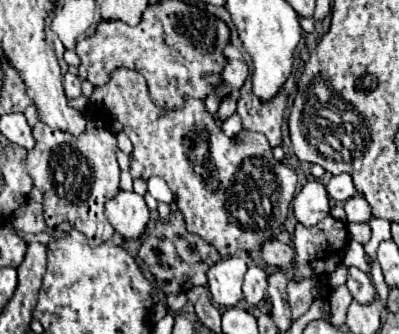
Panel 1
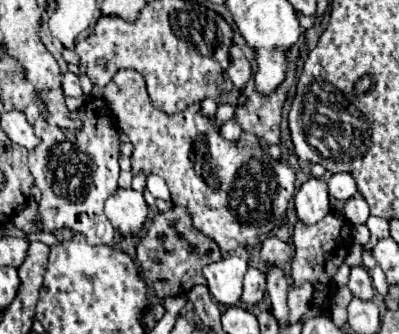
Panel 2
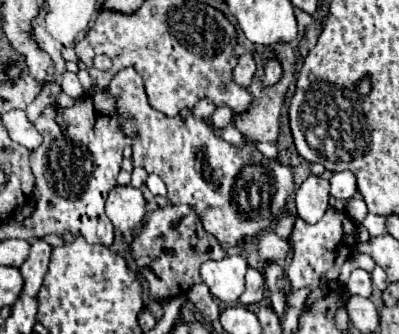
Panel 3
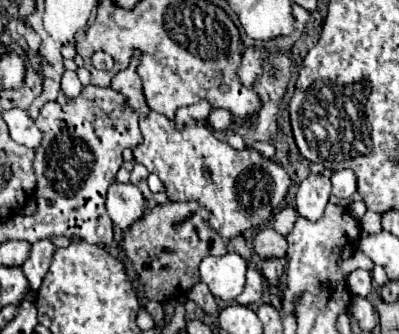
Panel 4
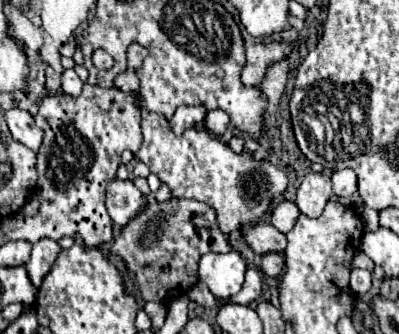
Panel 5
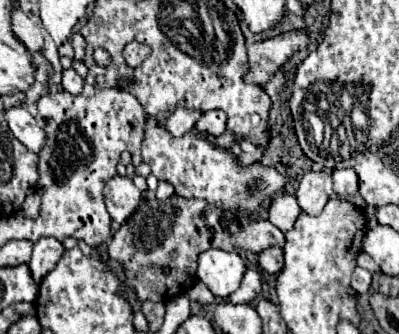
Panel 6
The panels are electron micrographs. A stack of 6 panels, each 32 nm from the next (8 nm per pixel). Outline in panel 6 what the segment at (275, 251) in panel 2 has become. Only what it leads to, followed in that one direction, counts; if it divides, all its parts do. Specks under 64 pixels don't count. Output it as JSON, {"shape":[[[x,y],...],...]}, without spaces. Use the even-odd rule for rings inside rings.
{"shape":[[[146,196],[136,214],[130,216],[112,236],[108,256],[122,262],[126,280],[136,290],[140,300],[168,302],[180,294],[186,294],[186,290],[198,282],[198,254],[210,248],[226,252],[242,248],[260,254],[262,250],[274,246],[284,248],[284,234],[268,220],[248,220],[234,234],[230,234],[220,226],[220,210],[204,200],[186,200],[180,196],[156,200],[154,196]]]}

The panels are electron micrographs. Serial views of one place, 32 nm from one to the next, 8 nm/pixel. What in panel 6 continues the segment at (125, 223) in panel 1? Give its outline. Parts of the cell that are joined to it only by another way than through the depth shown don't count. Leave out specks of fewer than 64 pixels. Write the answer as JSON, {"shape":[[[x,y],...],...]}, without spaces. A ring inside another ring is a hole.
{"shape":[[[114,176],[104,186],[104,200],[112,220],[124,224],[138,210],[140,202],[144,200],[144,194],[132,184],[130,178]]]}

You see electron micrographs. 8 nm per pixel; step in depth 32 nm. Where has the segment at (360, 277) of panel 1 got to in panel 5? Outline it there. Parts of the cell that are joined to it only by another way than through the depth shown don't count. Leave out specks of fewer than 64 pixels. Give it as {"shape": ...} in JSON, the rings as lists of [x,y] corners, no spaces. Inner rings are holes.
{"shape":[[[354,268],[352,274],[350,274],[350,288],[352,288],[352,292],[358,294],[358,296],[364,296],[370,290],[370,278],[372,278],[372,274],[368,270]]]}

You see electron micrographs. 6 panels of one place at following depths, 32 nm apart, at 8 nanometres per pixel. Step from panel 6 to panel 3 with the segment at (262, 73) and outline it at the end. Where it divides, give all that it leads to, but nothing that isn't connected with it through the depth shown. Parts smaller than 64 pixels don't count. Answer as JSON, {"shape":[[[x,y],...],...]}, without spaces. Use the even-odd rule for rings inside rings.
{"shape":[[[248,54],[248,56],[242,56],[242,58],[238,60],[238,64],[234,66],[234,70],[232,70],[234,82],[236,82],[238,86],[244,86],[244,88],[250,84],[250,80],[252,80],[254,74],[256,74],[256,64],[254,64],[254,60],[252,60],[250,54]]]}

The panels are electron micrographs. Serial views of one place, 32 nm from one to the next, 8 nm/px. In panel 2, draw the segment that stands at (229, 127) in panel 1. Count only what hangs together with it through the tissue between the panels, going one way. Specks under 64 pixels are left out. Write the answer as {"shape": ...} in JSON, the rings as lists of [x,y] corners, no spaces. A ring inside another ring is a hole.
{"shape":[[[230,118],[228,122],[224,122],[224,124],[222,124],[220,132],[222,132],[222,136],[224,136],[224,138],[228,138],[228,140],[238,140],[238,138],[240,138],[240,134],[242,134],[242,128],[240,128],[240,124],[238,124],[238,120],[236,120],[236,118]]]}

